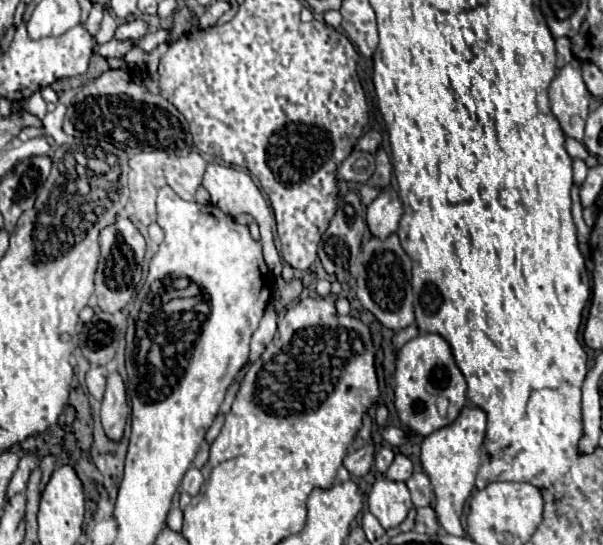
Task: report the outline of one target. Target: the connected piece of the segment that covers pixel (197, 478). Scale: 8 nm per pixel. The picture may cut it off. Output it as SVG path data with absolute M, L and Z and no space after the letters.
M190 467L182 479L182 491L186 491L190 497L194 497L200 491L202 485L202 473L196 467Z

